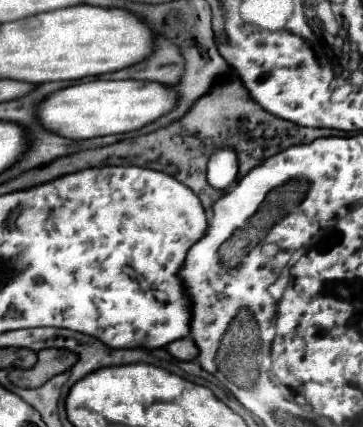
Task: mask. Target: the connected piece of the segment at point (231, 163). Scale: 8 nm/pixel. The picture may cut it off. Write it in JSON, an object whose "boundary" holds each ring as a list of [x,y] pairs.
{"boundary":[[[219,150],[213,154],[207,168],[207,182],[215,190],[227,190],[237,180],[237,158],[231,150]]]}

